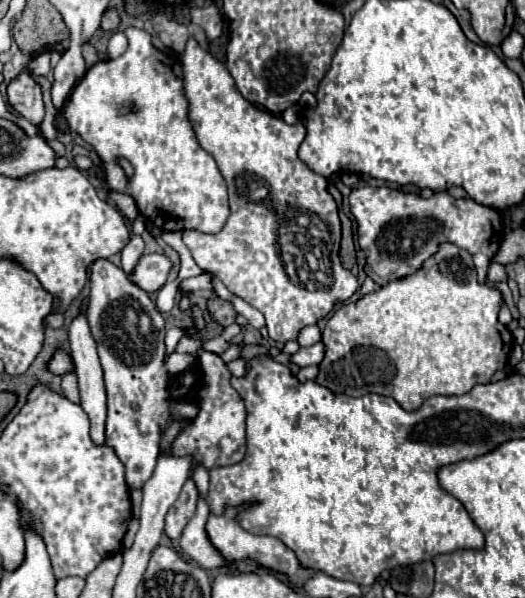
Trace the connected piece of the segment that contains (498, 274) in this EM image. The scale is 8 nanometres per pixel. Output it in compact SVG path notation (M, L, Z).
M492 262L492 264L490 264L490 270L488 270L488 282L496 284L496 282L506 280L506 278L508 278L508 276L506 276L506 272L504 272L504 266Z

